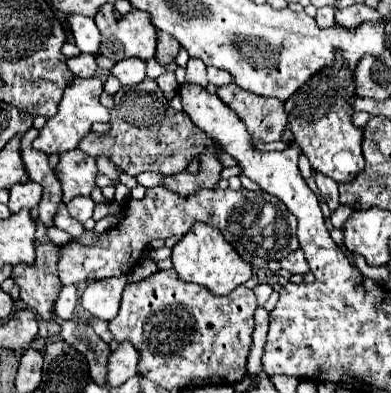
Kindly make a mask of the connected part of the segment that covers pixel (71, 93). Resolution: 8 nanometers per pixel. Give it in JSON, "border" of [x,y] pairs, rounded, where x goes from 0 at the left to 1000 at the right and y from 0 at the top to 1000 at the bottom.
{"border":[[[184,196],[184,206],[174,211],[174,221],[164,226],[164,242],[159,242],[159,257],[148,262],[148,288],[138,298],[128,298],[118,308],[118,318],[107,323],[97,354],[82,364],[87,379],[118,389],[118,394],[133,394],[133,389],[164,389],[164,384],[179,384],[179,379],[194,379],[199,359],[230,338],[230,323],[246,313],[246,308],[276,308],[281,303],[281,282],[266,277],[251,257],[256,237],[266,232],[266,211],[256,196],[225,196],[225,201],[210,201],[210,196]]]}

